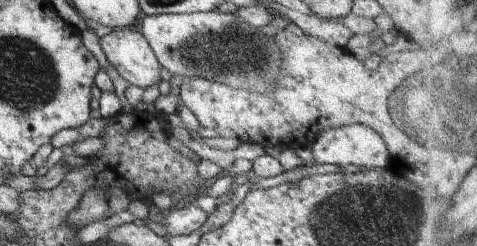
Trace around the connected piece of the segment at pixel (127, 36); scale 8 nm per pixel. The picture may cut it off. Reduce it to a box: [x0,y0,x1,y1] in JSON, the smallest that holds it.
[100,28,160,88]

